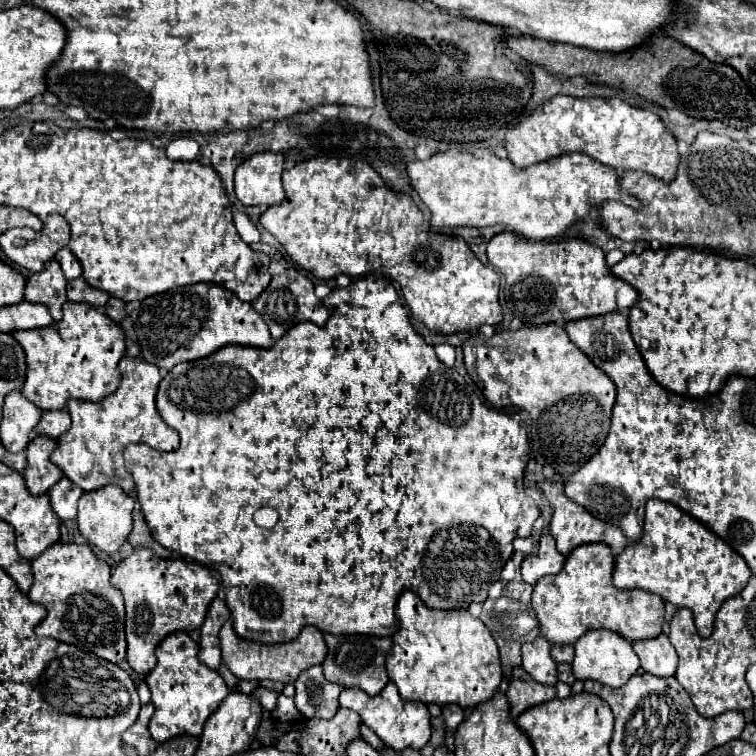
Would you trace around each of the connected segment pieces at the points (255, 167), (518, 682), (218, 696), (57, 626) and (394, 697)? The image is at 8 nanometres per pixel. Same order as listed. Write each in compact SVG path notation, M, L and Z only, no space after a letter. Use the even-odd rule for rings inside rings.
M256 153L244 163L238 165L234 177L236 197L242 205L270 207L284 201L282 189L282 171L284 171L282 153Z
M516 667L512 671L512 679L510 679L506 697L510 703L510 715L512 715L512 719L516 719L526 709L554 699L556 689L536 683L522 667Z
M184 631L168 635L156 647L156 667L146 677L146 683L152 691L152 703L154 703L154 715L150 719L150 735L158 743L166 743L174 737L200 737L206 719L218 709L218 705L226 699L230 689L226 687L224 679L218 671L204 667L204 663L198 659L198 643L190 639Z
M54 543L30 565L34 585L28 597L48 611L46 619L36 627L36 635L78 645L112 663L124 661L124 603L120 591L110 585L110 565L98 559L86 543Z
M392 681L376 697L370 697L370 695L366 695L360 689L344 689L342 695L340 695L340 707L356 711L362 717L362 721L388 747L392 747L396 751L402 751L404 747L420 749L428 741L428 735L430 735L430 713L426 709L426 705L420 703L420 701L404 701L398 695L398 689L396 689L396 685Z

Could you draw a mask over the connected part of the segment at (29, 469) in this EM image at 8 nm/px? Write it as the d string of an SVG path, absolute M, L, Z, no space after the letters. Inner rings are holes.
M46 435L34 437L26 447L28 465L24 469L24 479L32 495L44 495L64 475L60 467L56 467L50 461L50 453L54 451L54 447L56 447L56 441L48 439Z

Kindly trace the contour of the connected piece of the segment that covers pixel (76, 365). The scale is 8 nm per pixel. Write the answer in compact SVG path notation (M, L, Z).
M64 303L64 317L42 329L12 331L10 333L26 353L26 379L22 393L42 411L64 409L68 399L96 401L120 383L118 361L126 353L124 333L108 315L88 303Z

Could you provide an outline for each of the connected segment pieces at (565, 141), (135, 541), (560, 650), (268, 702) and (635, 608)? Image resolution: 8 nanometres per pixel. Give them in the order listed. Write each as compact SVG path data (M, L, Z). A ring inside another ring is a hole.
M556 95L542 103L542 107L536 107L518 125L508 127L504 147L516 167L528 167L574 151L586 153L616 171L648 171L664 181L672 179L678 167L676 139L664 127L662 119L652 111L630 107L618 97L580 99Z
M136 509L134 515L132 515L132 521L134 521L134 527L132 527L130 535L128 535L128 543L130 543L132 547L148 547L148 549L152 549L156 555L160 555L160 557L170 557L170 555L172 555L166 547L162 547L160 543L156 543L156 541L152 539L150 529L148 529L144 517L142 517L142 511Z
M552 645L550 655L552 655L552 659L554 659L556 663L570 663L572 657L574 657L574 647L572 647L572 645L564 645L564 647Z
M254 689L252 693L260 703L262 703L262 709L264 711L272 711L276 707L276 699L278 699L278 693L276 691L268 691L268 689Z
M590 543L582 545L566 557L566 565L558 575L542 577L534 586L532 593L532 609L540 623L540 635L550 643L576 643L586 631L592 629L608 629L614 631L628 641L638 639L654 639L662 633L664 623L664 601L658 595L646 591L618 591L610 581L610 567L614 567L614 553L606 543Z

